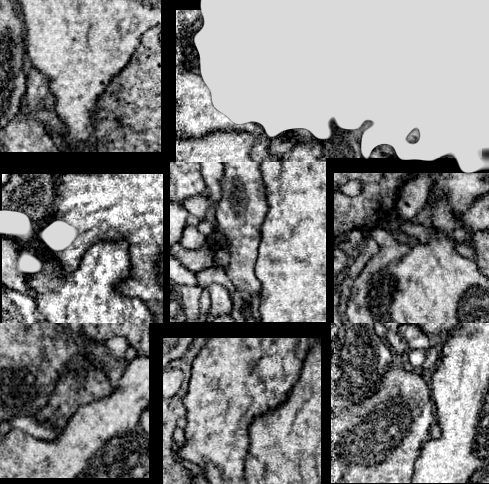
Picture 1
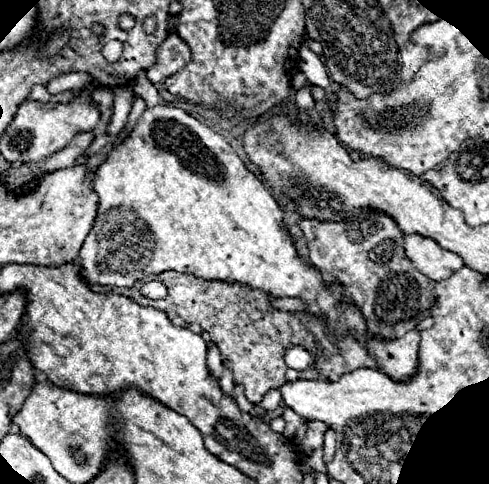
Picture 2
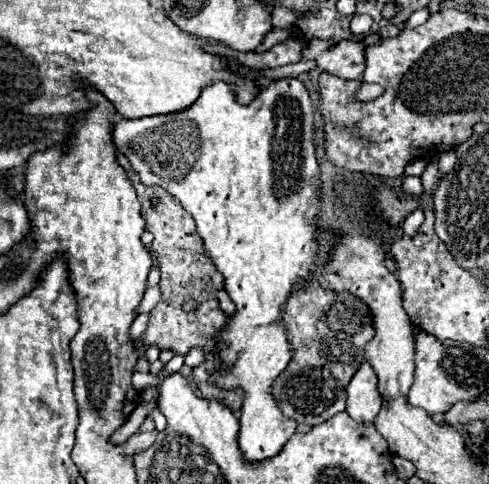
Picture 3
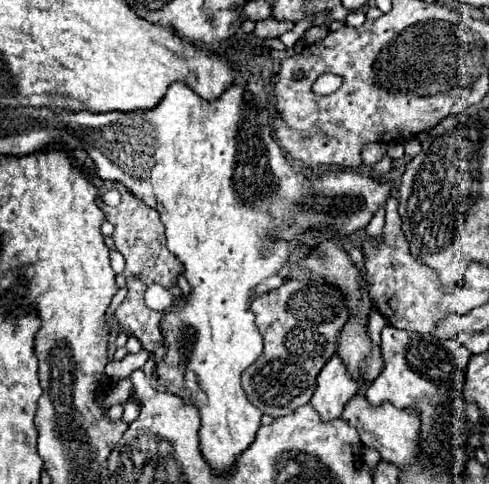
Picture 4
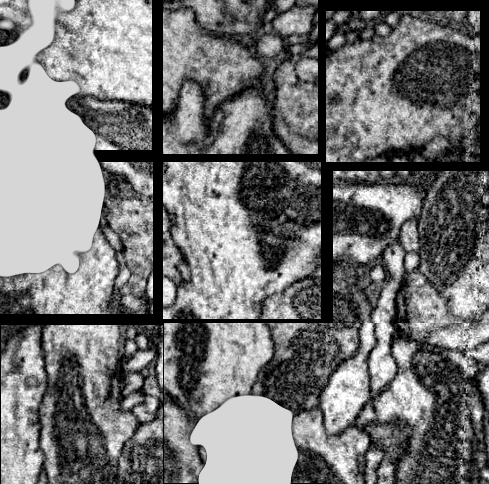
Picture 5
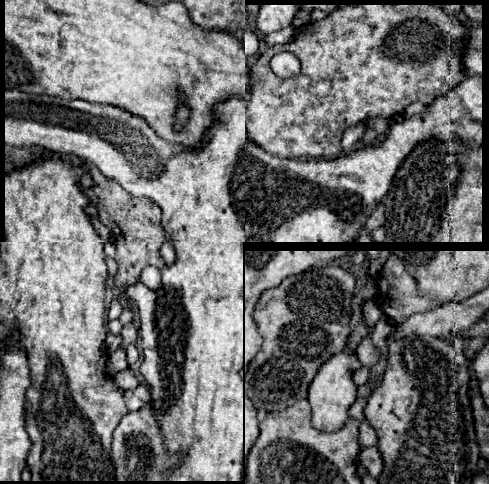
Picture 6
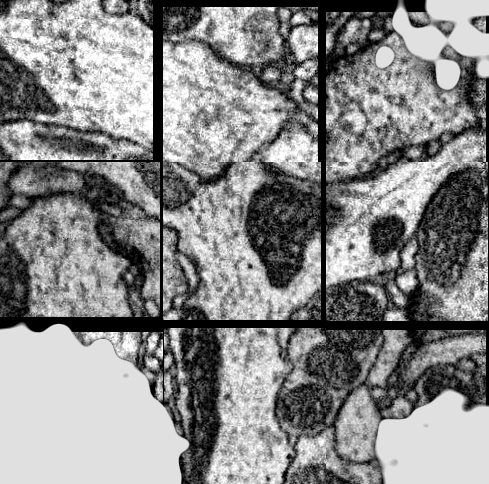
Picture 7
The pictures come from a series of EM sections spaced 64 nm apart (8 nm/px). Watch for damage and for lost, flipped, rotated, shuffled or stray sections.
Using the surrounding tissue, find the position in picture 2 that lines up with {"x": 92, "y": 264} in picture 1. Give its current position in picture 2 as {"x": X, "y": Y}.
{"x": 16, "y": 272}

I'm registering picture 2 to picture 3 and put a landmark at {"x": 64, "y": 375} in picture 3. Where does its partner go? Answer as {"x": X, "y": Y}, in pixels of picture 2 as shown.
{"x": 228, "y": 476}

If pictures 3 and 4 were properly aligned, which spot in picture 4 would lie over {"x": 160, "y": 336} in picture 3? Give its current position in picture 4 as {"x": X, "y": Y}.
{"x": 126, "y": 328}

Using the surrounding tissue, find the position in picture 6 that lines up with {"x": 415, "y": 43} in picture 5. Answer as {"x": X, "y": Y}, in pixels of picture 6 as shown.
{"x": 391, "y": 15}

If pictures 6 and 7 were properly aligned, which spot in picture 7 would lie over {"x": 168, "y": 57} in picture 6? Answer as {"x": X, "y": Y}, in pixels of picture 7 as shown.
{"x": 184, "y": 93}

